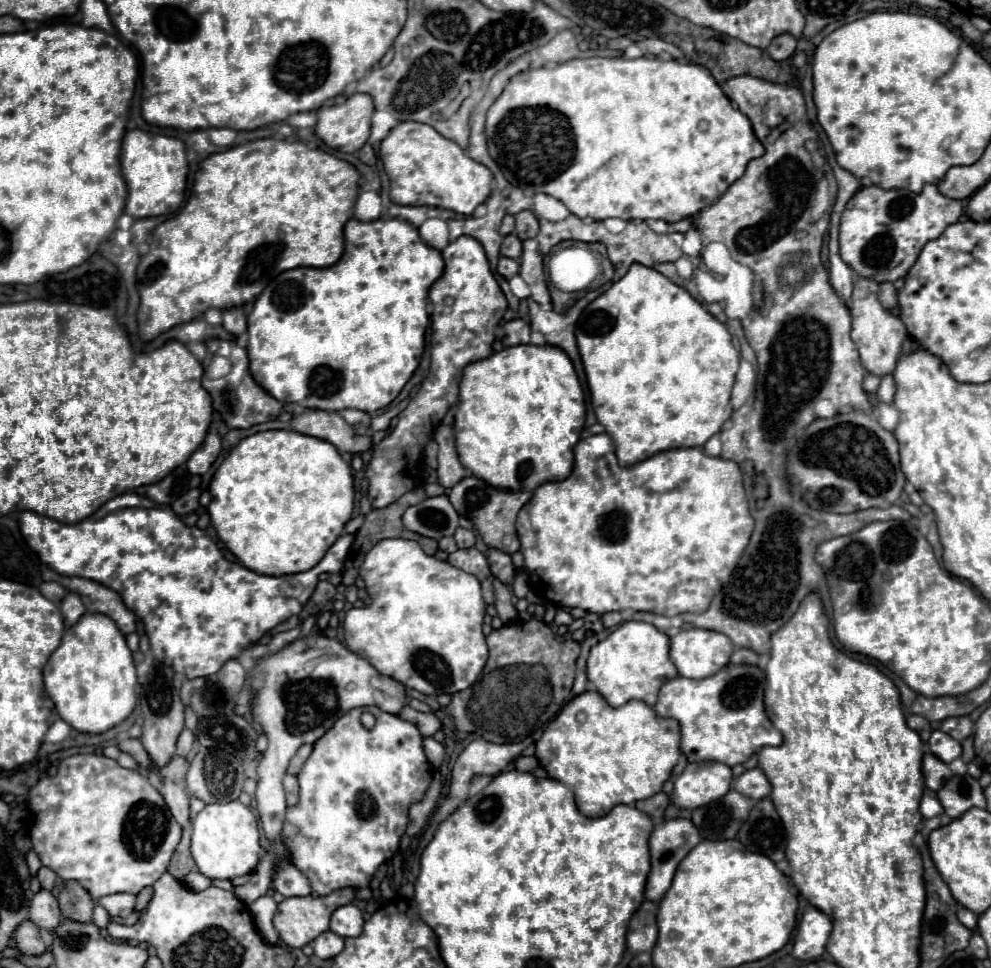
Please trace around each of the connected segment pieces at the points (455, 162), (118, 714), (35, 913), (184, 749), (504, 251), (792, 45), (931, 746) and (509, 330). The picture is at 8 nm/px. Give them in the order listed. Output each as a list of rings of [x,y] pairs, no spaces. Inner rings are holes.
[[[402,122],[380,144],[384,170],[390,178],[391,200],[404,206],[436,206],[470,216],[492,190],[492,172],[466,156],[452,140],[440,136],[432,126],[420,122]],[[434,148],[448,148],[448,154],[434,154]]]
[[[86,612],[70,626],[44,666],[44,686],[62,720],[80,732],[106,732],[126,720],[136,706],[136,668],[124,634],[106,614]]]
[[[40,888],[30,904],[30,920],[38,922],[40,928],[44,930],[54,930],[54,926],[58,926],[58,922],[62,920],[60,908],[58,908],[58,900],[50,890]]]
[[[184,728],[182,734],[178,736],[176,754],[178,754],[178,756],[186,756],[186,754],[192,750],[192,746],[194,746],[194,734],[192,734],[188,728]]]
[[[506,234],[502,248],[500,248],[500,254],[518,260],[522,256],[522,240],[516,234]]]
[[[788,32],[778,34],[768,46],[768,54],[770,54],[772,60],[786,60],[794,52],[796,52],[796,38],[792,34],[788,34]]]
[[[940,730],[932,732],[932,736],[928,740],[928,750],[930,750],[930,754],[934,754],[936,758],[940,758],[946,764],[950,764],[954,758],[958,758],[962,754],[960,742]]]
[[[520,318],[506,322],[504,332],[506,332],[506,336],[502,338],[504,346],[518,346],[530,342],[530,326]]]

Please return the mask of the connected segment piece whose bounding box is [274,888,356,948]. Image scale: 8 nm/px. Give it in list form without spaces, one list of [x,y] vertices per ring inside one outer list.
[[[342,888],[342,890],[334,890],[328,896],[302,896],[302,898],[284,898],[278,904],[278,912],[274,916],[274,928],[278,930],[282,942],[288,948],[302,948],[306,944],[310,944],[318,934],[328,930],[330,924],[330,916],[332,912],[342,906],[342,904],[350,904],[356,900],[356,890],[354,888]]]

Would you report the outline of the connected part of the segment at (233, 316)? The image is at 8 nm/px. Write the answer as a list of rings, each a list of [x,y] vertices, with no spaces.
[[[238,306],[238,308],[222,310],[222,326],[234,336],[244,334],[246,332],[246,312],[244,312],[244,308]]]

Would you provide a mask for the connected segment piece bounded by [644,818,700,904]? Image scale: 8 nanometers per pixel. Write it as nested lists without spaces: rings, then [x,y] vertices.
[[[676,818],[676,820],[668,820],[664,824],[658,824],[650,836],[650,856],[652,856],[652,866],[650,866],[650,874],[646,880],[646,900],[658,904],[662,900],[662,894],[666,894],[666,890],[670,888],[670,882],[674,878],[674,870],[678,868],[678,862],[682,862],[682,858],[700,842],[700,832],[698,828],[684,818]]]

